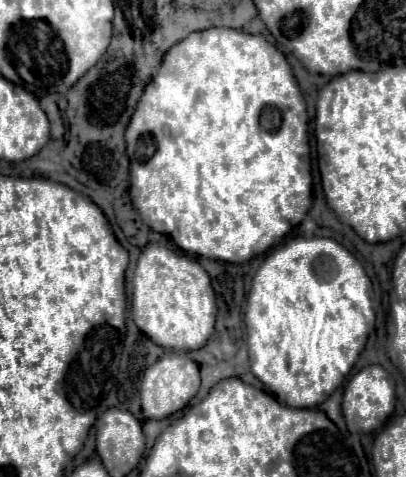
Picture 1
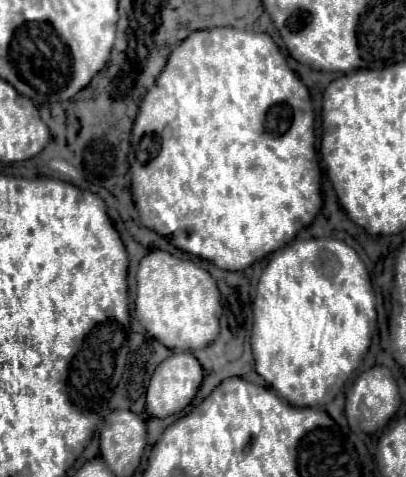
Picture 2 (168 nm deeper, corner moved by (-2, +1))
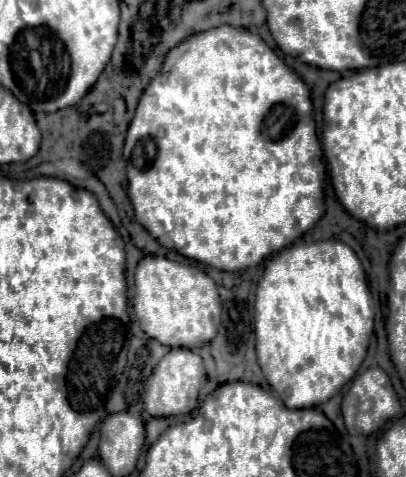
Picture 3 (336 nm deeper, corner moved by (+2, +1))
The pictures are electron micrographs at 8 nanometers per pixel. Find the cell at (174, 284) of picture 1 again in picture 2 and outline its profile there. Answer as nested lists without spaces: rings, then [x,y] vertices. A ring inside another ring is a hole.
[[[150,250],[138,264],[136,272],[136,320],[164,346],[206,346],[218,336],[218,314],[220,314],[220,292],[216,280],[208,270],[196,266],[192,260],[182,260],[166,250]]]

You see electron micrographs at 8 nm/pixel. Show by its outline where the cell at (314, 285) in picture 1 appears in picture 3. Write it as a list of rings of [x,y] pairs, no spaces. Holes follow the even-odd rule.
[[[310,234],[310,241],[298,241],[288,248],[280,250],[278,254],[274,254],[268,260],[264,276],[262,276],[262,280],[258,282],[258,288],[256,288],[256,304],[254,304],[254,310],[256,310],[256,354],[258,354],[258,364],[262,368],[264,378],[268,380],[268,384],[272,386],[276,396],[282,398],[282,402],[288,408],[314,408],[318,404],[324,404],[358,372],[358,368],[360,368],[360,364],[366,356],[370,334],[372,334],[372,328],[374,328],[375,314],[371,304],[372,296],[370,290],[368,290],[368,282],[366,282],[366,274],[362,270],[362,264],[356,258],[354,250],[350,246],[346,246],[346,243],[338,240],[337,236],[330,238],[330,240],[314,240],[312,234]]]

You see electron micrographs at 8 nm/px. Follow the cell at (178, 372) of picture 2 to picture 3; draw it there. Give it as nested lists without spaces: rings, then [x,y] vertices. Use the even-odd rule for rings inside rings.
[[[172,348],[154,368],[148,378],[148,388],[144,394],[144,406],[150,416],[180,416],[190,414],[198,404],[198,386],[204,378],[204,364],[198,354],[188,348]]]

